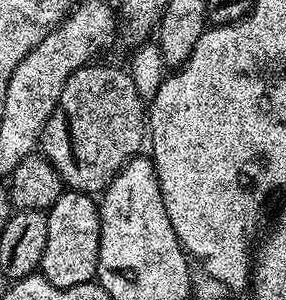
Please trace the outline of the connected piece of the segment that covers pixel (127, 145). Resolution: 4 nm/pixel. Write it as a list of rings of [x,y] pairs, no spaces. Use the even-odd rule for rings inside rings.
[[[90,63],[88,65],[84,65],[82,69],[77,69],[67,79],[67,83],[59,95],[59,103],[55,107],[55,111],[51,115],[51,119],[47,119],[47,123],[41,132],[41,139],[39,142],[40,152],[51,162],[51,164],[53,164],[55,171],[59,171],[62,182],[64,182],[70,190],[78,193],[88,193],[90,195],[104,194],[105,188],[112,183],[117,172],[120,171],[126,163],[133,160],[134,157],[138,156],[138,154],[142,152],[141,144],[146,144],[147,141],[147,105],[146,102],[142,100],[139,92],[136,91],[128,68],[121,67],[121,69],[116,69],[113,65],[97,64],[98,63]]]

